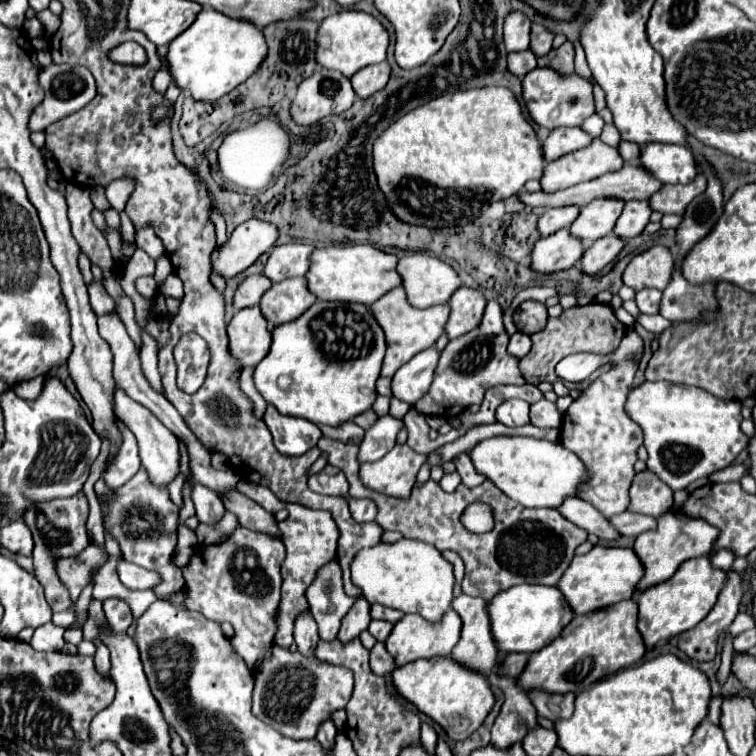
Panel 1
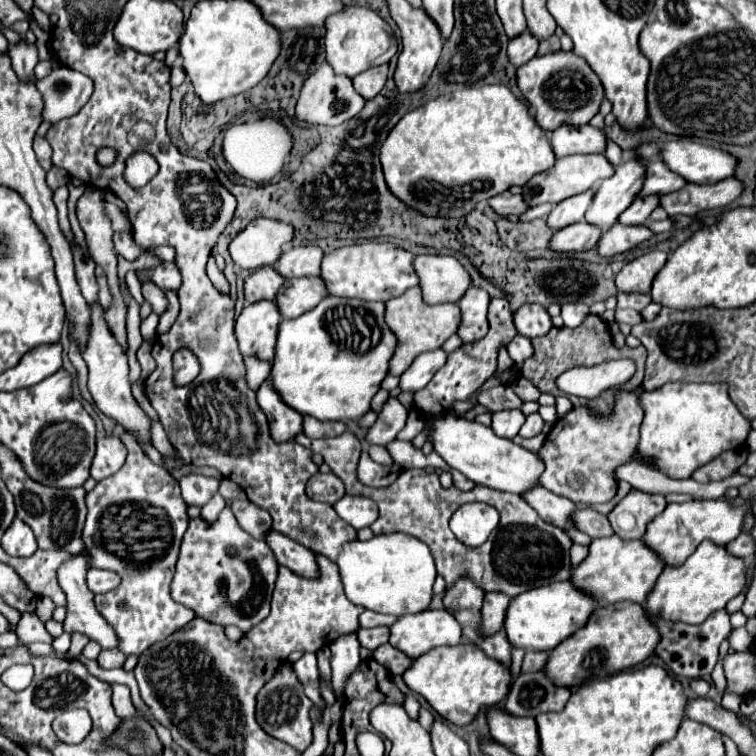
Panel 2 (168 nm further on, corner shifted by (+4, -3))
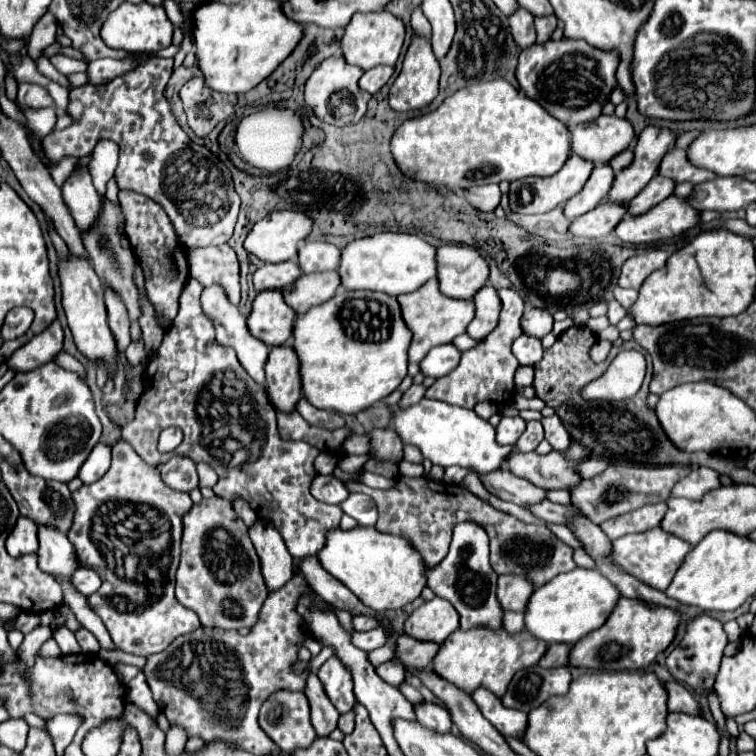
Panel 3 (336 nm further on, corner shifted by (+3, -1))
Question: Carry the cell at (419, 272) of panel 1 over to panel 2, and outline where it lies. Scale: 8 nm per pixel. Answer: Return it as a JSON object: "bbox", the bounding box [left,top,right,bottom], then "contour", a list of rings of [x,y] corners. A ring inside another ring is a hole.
{"bbox":[414,255,472,303],"contour":[[[418,255],[414,261],[420,277],[424,301],[432,303],[456,303],[472,285],[468,271],[456,257],[450,255]]]}

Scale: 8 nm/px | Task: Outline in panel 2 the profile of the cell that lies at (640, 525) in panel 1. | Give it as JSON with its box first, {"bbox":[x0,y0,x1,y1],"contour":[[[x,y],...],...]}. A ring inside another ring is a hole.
{"bbox":[570,509,612,537],"contour":[[[578,509],[570,515],[574,527],[586,535],[594,537],[608,537],[612,535],[612,527],[608,525],[608,517],[596,513],[594,509]]]}

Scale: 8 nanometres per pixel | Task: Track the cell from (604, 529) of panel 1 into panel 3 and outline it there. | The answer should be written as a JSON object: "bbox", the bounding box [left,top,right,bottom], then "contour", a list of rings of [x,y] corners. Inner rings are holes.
{"bbox":[481,469,547,507],"contour":[[[509,469],[481,475],[481,481],[491,495],[497,495],[503,501],[517,503],[521,507],[527,507],[529,503],[541,503],[541,499],[545,499],[547,495],[543,489],[529,483],[527,479],[513,475]]]}

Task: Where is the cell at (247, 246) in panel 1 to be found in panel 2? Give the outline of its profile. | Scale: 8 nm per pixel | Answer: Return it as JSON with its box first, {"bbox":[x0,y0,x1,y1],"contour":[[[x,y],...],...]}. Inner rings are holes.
{"bbox":[230,219,294,269],"contour":[[[256,219],[248,223],[230,243],[230,255],[240,269],[274,265],[282,255],[282,245],[294,239],[294,227],[284,221]]]}

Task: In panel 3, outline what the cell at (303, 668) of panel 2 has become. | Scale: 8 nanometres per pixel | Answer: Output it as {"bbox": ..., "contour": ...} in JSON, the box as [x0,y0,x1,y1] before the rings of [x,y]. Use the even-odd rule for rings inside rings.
{"bbox":[305,673,339,737],"contour":[[[309,673],[305,683],[305,695],[311,705],[311,723],[319,737],[327,737],[335,727],[339,713],[335,711],[333,703],[329,703],[329,697],[325,695],[325,689],[321,687],[321,679],[317,679],[315,673]]]}

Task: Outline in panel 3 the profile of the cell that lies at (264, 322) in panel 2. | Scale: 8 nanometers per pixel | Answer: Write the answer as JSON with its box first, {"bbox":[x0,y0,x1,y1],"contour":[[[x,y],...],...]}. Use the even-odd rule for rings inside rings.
{"bbox":[247,289,295,347],"contour":[[[269,289],[261,291],[253,309],[247,317],[247,329],[255,339],[261,339],[267,347],[285,345],[293,331],[295,311],[283,301],[281,291]]]}

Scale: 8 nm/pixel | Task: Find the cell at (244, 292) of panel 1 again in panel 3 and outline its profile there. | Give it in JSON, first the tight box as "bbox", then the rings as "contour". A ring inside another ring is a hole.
{"bbox":[253,261,301,291],"contour":[[[283,261],[283,263],[265,263],[261,269],[253,275],[255,291],[267,291],[267,289],[283,289],[289,283],[293,283],[301,275],[301,269],[295,261]]]}

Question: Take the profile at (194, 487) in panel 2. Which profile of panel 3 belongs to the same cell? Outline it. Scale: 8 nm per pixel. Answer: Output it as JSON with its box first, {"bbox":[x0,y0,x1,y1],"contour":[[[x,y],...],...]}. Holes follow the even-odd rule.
{"bbox":[159,455,199,491],"contour":[[[173,455],[167,463],[163,463],[159,467],[161,477],[165,479],[165,483],[175,489],[175,491],[193,491],[199,487],[199,477],[195,471],[195,463],[189,457],[179,457]]]}

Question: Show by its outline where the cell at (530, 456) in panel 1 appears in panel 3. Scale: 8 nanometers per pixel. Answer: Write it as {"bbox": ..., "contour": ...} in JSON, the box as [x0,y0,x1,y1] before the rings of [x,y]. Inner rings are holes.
{"bbox":[393,399,515,475],"contour":[[[421,399],[421,403],[415,403],[403,411],[393,411],[393,427],[399,433],[403,443],[417,445],[423,453],[423,457],[439,459],[431,461],[433,465],[449,467],[457,465],[463,469],[473,469],[477,475],[487,475],[505,463],[505,459],[515,451],[513,445],[499,445],[495,441],[495,429],[489,421],[481,419],[475,411],[455,407],[443,401],[431,401],[431,399]]]}

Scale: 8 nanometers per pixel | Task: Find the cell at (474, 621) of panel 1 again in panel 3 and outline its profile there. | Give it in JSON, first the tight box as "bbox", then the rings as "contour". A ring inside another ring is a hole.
{"bbox":[497,575,533,613],"contour":[[[501,575],[497,581],[497,599],[503,611],[515,611],[515,613],[525,611],[531,593],[533,593],[533,583],[523,577]]]}

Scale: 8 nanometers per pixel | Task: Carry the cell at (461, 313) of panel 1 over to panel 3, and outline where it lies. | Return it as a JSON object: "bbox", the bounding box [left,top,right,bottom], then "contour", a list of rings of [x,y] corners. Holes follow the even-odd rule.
{"bbox":[467,285,501,341],"contour":[[[487,285],[487,287],[481,287],[481,291],[477,291],[477,295],[473,297],[473,303],[475,303],[475,317],[467,327],[467,335],[473,337],[475,341],[481,341],[497,325],[501,301],[497,291],[491,285]]]}

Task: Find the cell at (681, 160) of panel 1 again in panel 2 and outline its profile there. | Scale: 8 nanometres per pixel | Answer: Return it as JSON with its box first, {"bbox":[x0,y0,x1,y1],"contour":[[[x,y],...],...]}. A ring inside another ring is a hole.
{"bbox":[662,139,738,185],"contour":[[[686,139],[664,143],[662,159],[674,173],[680,173],[688,183],[698,185],[732,177],[738,165],[738,159],[728,151]]]}

